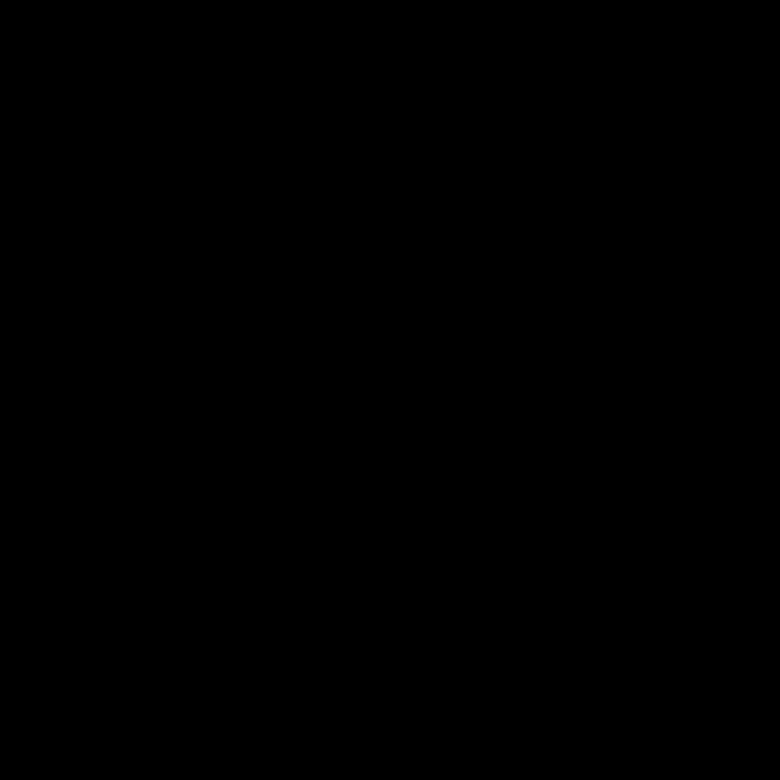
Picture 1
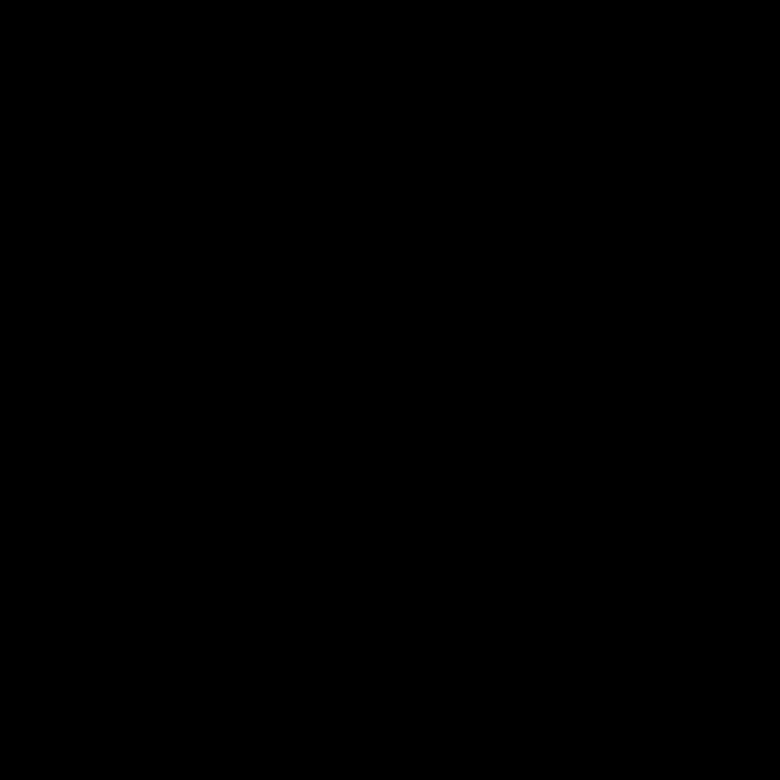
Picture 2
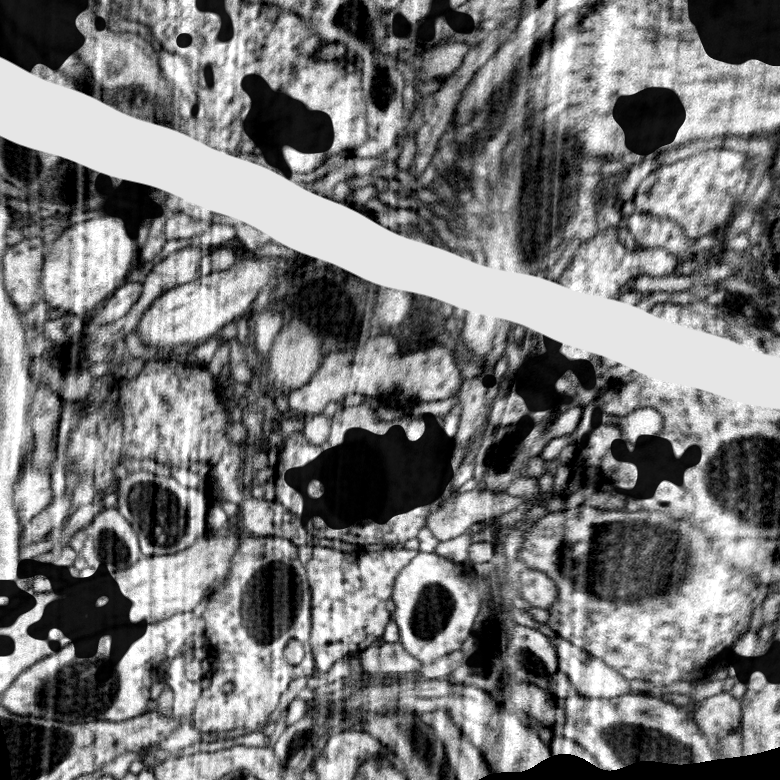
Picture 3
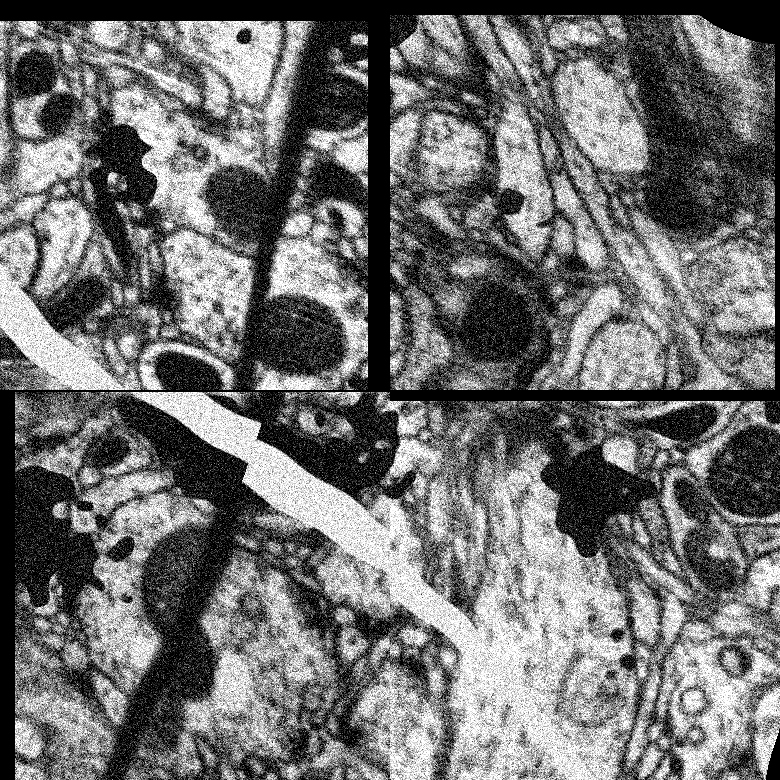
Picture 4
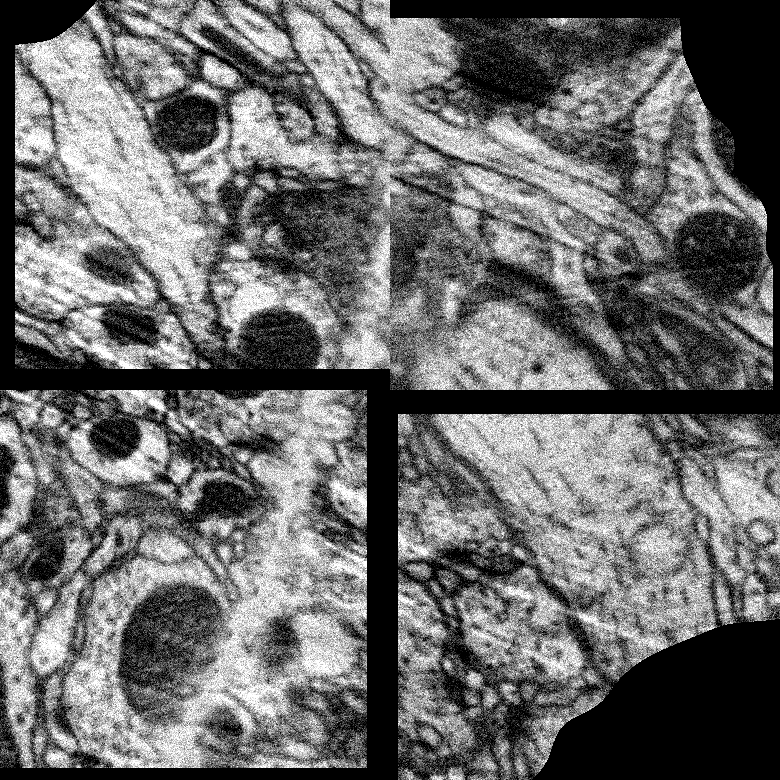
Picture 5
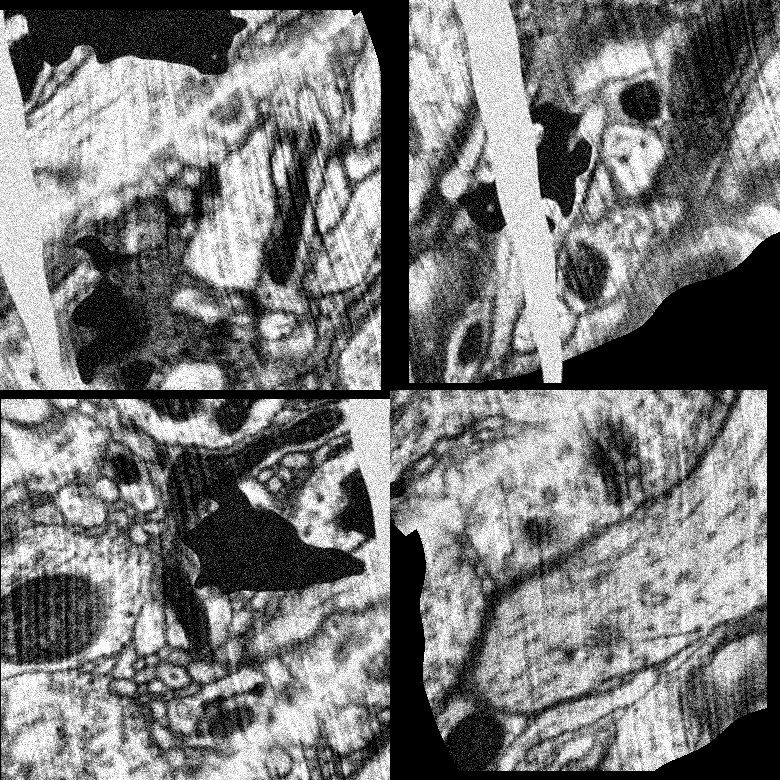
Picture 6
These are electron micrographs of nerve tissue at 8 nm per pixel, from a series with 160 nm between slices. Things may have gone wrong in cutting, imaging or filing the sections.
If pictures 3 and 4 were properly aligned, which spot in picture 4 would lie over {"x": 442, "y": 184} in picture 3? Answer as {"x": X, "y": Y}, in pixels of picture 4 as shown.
{"x": 518, "y": 435}

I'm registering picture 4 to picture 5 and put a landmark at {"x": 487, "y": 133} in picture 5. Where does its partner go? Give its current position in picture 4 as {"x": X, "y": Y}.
{"x": 653, "y": 250}

